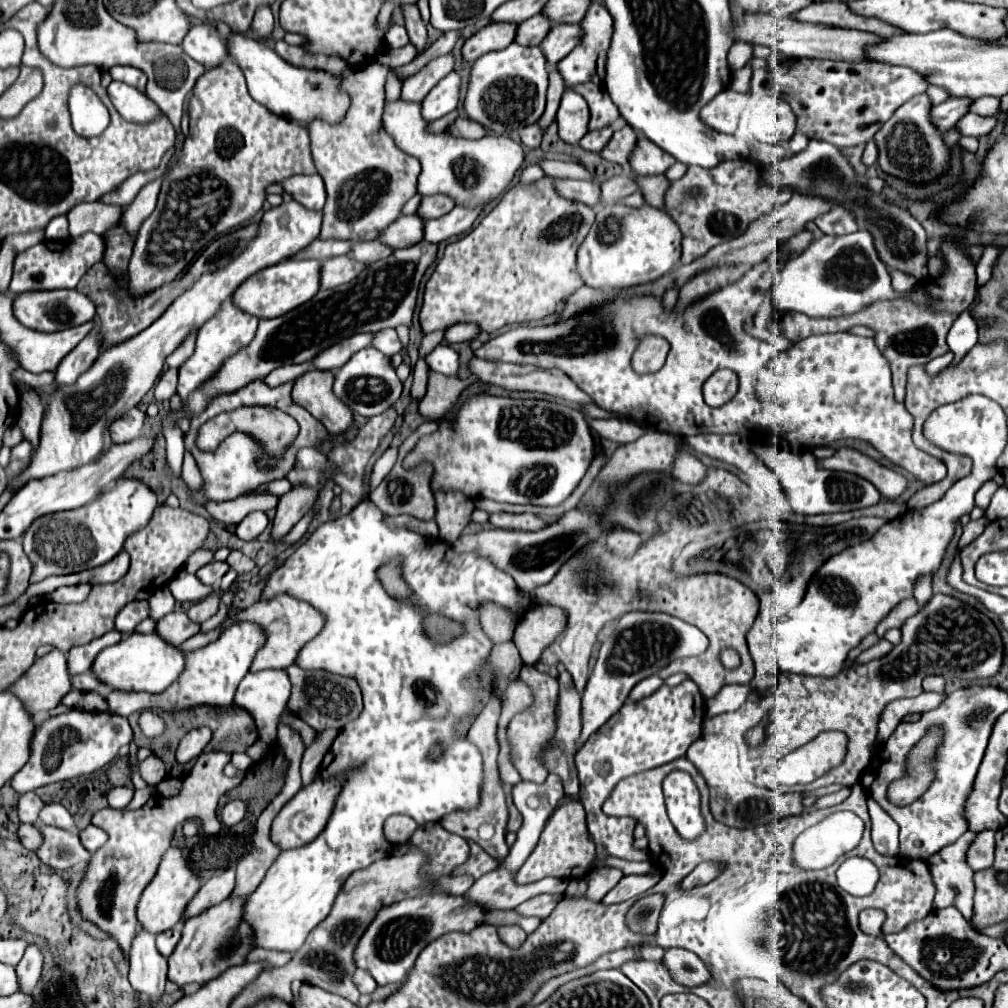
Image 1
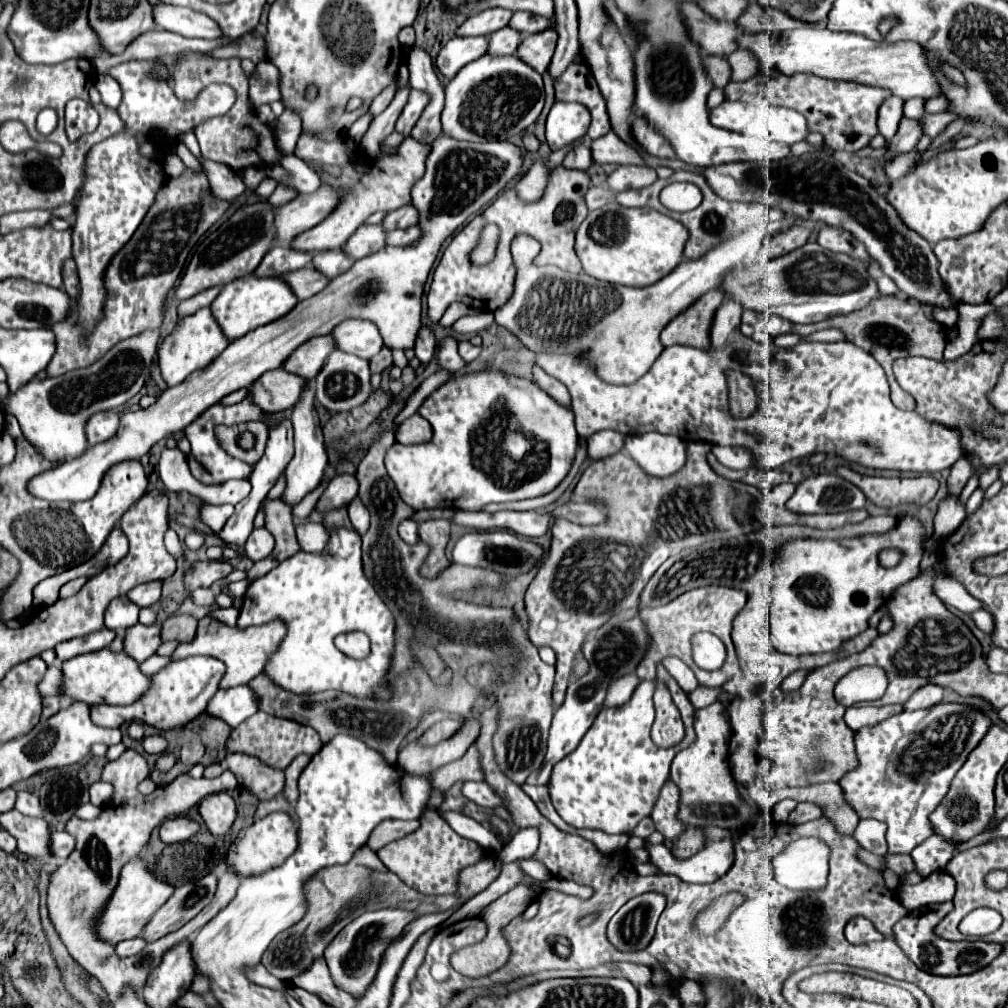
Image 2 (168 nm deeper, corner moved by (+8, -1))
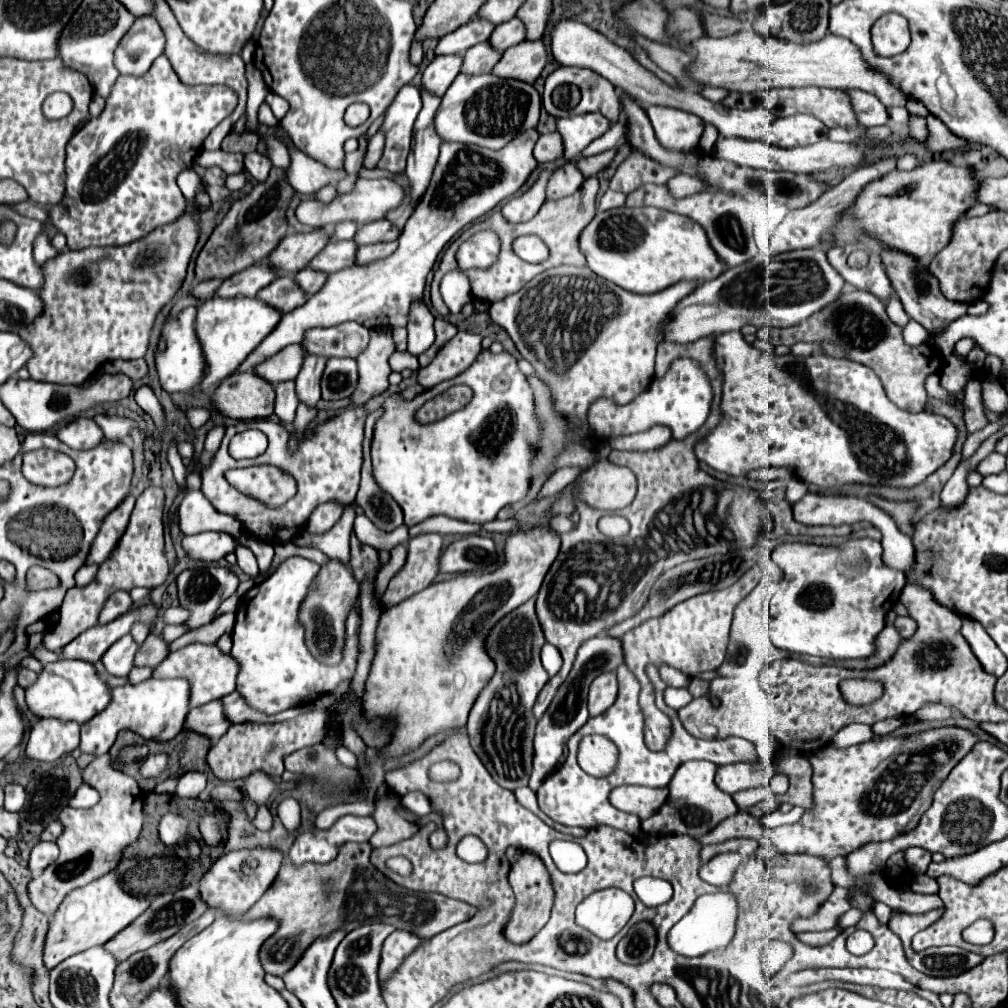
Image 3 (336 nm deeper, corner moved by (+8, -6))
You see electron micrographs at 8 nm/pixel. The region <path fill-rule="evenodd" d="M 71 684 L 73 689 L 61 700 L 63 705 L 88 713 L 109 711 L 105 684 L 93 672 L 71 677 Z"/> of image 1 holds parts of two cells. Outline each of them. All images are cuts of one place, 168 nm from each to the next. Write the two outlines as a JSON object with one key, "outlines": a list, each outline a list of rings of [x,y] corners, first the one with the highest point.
{"outlines":[[[[87,672],[77,676],[71,677],[71,684],[73,688],[85,691],[101,691],[106,690],[105,684],[93,675],[93,672]]],[[[73,688],[62,698],[61,703],[69,709],[88,713],[107,713],[109,711],[107,695],[104,690],[85,691]]]]}

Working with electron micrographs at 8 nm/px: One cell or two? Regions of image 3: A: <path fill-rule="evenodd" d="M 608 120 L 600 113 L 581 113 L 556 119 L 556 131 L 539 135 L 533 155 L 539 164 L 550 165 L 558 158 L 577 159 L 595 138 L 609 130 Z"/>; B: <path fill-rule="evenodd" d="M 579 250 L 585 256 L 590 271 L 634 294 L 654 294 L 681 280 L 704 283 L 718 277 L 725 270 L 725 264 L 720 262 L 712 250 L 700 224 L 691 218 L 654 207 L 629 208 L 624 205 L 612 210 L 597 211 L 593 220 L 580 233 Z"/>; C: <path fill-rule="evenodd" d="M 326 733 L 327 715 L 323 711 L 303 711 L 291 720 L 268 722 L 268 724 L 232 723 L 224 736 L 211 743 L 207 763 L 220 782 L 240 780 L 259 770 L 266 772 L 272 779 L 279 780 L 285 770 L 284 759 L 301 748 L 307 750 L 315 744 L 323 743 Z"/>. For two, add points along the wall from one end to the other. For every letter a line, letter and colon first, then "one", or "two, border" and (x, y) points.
A: two, border (555, 132), (557, 131), (561, 138), (561, 157)
B: one
C: one

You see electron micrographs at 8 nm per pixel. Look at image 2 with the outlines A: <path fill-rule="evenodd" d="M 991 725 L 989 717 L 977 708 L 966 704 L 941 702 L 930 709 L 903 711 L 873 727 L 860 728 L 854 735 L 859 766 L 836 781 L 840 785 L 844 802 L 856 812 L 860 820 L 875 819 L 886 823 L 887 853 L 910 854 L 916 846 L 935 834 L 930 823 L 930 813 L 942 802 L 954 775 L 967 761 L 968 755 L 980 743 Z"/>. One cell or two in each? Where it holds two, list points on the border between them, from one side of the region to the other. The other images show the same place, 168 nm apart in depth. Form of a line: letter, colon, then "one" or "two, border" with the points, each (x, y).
A: one

